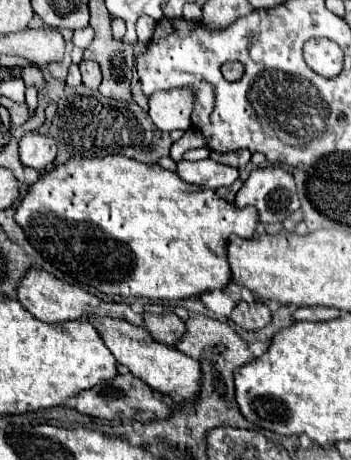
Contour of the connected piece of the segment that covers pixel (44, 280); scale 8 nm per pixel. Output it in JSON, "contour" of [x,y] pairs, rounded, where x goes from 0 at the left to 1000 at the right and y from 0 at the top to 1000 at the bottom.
{"contour":[[[83,587],[71,596],[71,604],[60,609],[60,622],[48,630],[48,648],[77,674],[88,674],[94,687],[105,687],[117,700],[140,700],[140,704],[191,700],[191,696],[236,696],[254,687],[311,687],[311,691],[356,696],[379,709],[407,709],[407,683],[385,683],[368,661],[299,657],[299,652],[276,648],[271,639],[259,639],[225,622],[208,622],[185,609],[168,609],[128,587],[123,591],[117,587]]]}

